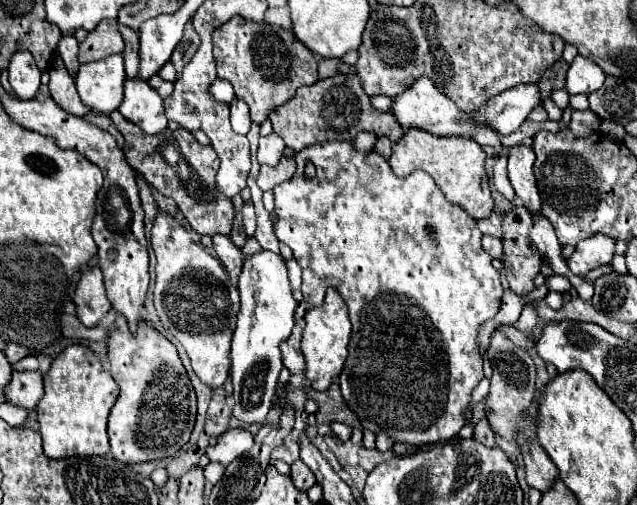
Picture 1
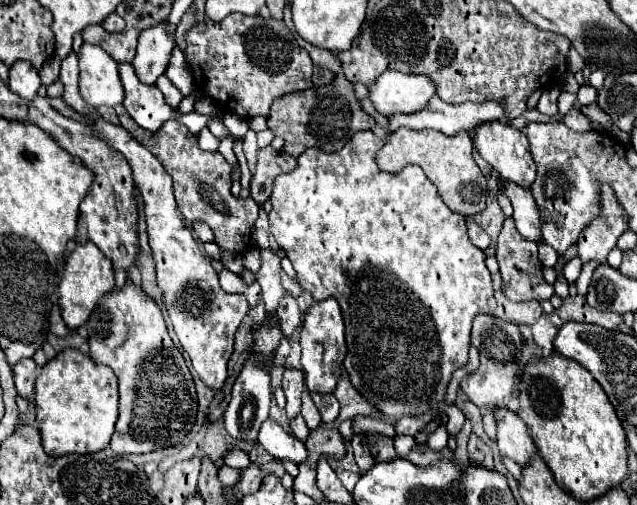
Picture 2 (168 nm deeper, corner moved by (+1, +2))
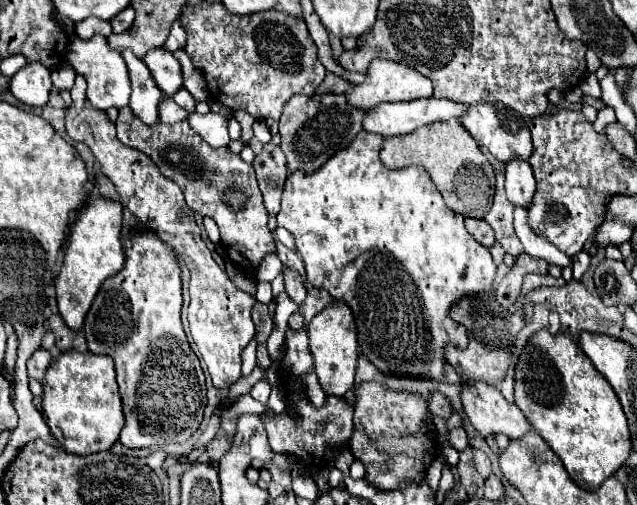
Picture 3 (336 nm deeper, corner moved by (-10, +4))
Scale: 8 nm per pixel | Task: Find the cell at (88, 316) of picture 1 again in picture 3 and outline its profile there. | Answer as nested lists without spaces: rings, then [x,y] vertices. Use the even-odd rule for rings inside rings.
[[[110,199],[90,201],[88,209],[78,217],[72,229],[60,273],[56,275],[56,289],[58,289],[58,311],[66,321],[66,325],[74,331],[82,327],[84,315],[88,315],[88,307],[92,307],[92,299],[96,297],[100,283],[120,273],[124,267],[120,229],[122,229],[122,205]]]

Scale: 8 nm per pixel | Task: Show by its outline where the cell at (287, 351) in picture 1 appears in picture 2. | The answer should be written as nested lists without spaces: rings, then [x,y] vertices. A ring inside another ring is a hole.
[[[285,293],[283,299],[279,301],[277,317],[279,317],[281,331],[285,333],[285,337],[291,337],[291,333],[295,331],[295,327],[301,323],[301,313],[299,313],[297,301],[289,293]]]

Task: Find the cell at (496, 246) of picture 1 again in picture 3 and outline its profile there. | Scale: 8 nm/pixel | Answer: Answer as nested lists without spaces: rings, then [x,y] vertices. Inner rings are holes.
[[[466,219],[466,229],[484,247],[490,247],[494,243],[494,231],[488,227],[488,223],[484,223],[484,219]]]

